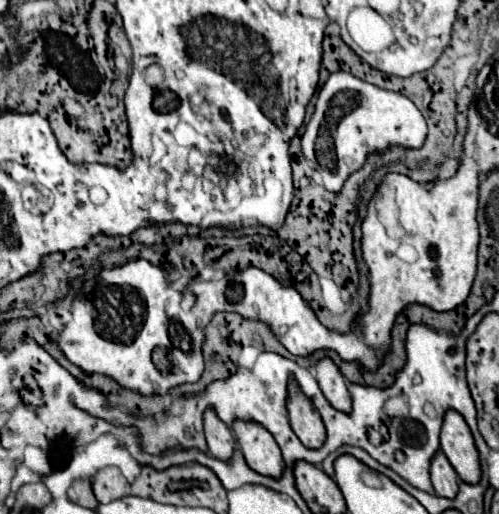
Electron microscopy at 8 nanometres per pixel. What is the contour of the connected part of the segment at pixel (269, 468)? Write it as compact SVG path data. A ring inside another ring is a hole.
M235 420L231 430L237 438L237 444L247 460L247 464L265 476L279 478L283 472L283 458L275 438L257 422Z

